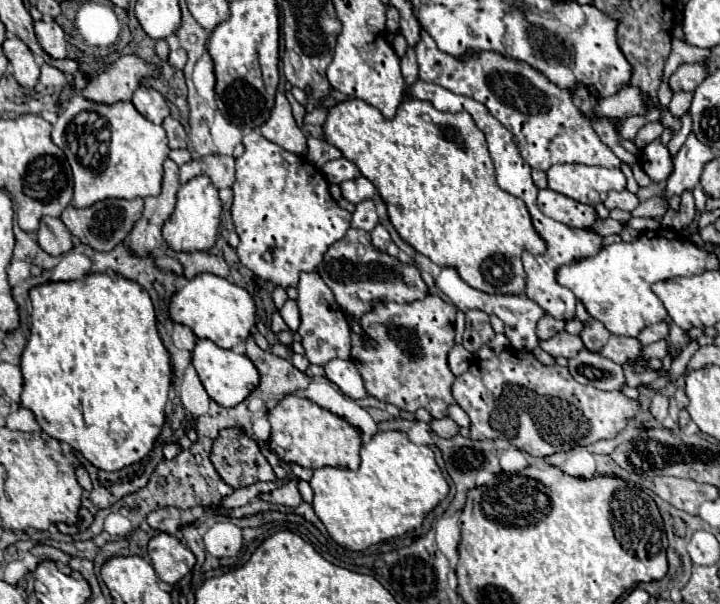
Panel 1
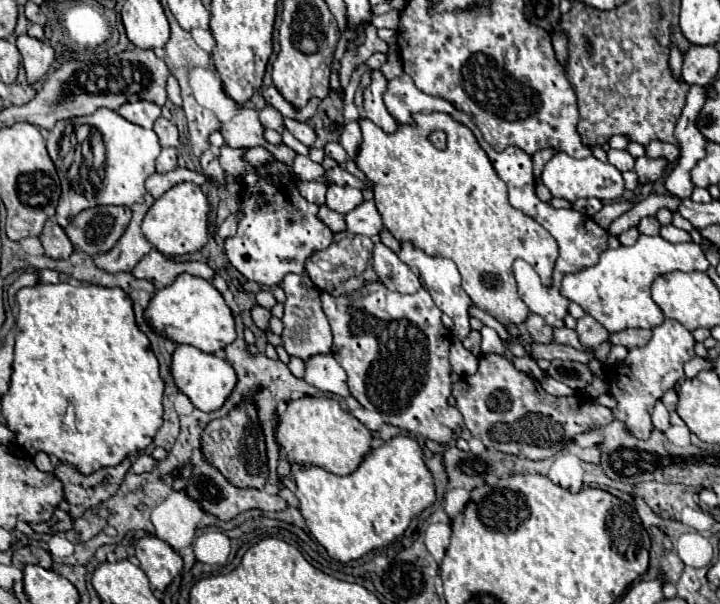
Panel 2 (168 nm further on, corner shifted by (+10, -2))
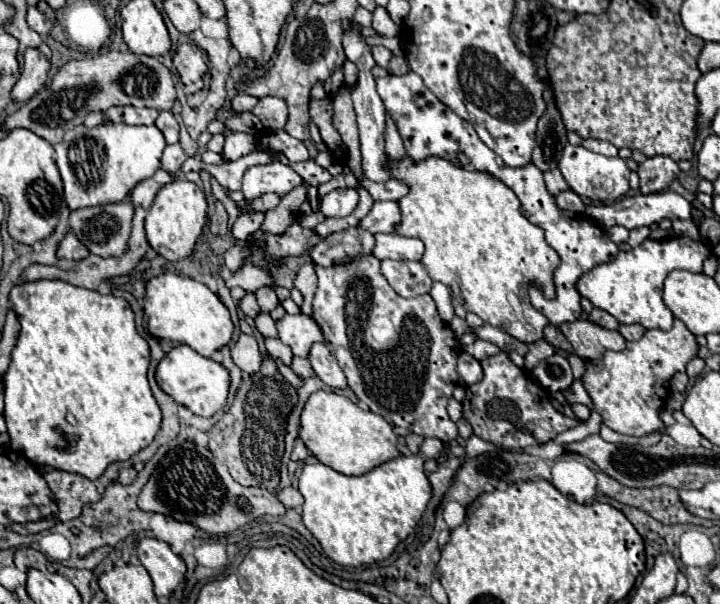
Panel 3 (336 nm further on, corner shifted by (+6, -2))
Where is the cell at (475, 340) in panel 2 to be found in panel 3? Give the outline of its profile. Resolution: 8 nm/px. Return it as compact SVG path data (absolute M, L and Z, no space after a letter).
M476 339L472 345L464 345L462 349L464 349L464 353L472 355L472 357L478 359L478 361L482 361L484 357L490 357L490 355L500 353L500 349L498 349L496 345L488 343L488 341L482 341L482 339Z

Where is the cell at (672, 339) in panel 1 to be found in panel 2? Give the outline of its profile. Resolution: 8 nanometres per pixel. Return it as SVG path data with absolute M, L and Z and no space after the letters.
M666 319L662 325L656 325L652 329L652 339L648 341L648 345L630 349L626 361L614 367L608 375L610 393L618 401L618 407L612 409L614 417L624 421L638 439L648 439L654 429L650 417L656 401L662 399L662 395L676 385L676 381L684 375L682 365L692 357L694 357L694 337L690 331L686 331L674 319Z

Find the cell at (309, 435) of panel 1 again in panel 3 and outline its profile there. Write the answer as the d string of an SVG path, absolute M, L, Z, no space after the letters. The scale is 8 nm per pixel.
M316 391L310 395L302 411L300 439L320 463L344 475L364 475L400 455L400 437L394 433L392 423L372 411L360 409L348 397L332 391Z

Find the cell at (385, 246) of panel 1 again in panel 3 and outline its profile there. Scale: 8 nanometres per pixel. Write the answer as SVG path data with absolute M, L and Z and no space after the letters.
M382 261L382 273L400 297L418 297L430 293L432 279L420 261Z

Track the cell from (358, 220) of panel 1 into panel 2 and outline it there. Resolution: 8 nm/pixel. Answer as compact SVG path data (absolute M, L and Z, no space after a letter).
M364 201L362 205L346 213L346 225L348 231L354 235L366 235L366 237L378 235L382 229L382 219L374 201Z

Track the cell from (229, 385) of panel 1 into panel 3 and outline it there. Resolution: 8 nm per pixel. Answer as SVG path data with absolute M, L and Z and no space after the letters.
M178 345L170 353L166 353L164 359L158 363L156 381L158 381L160 389L164 393L168 393L178 405L188 407L192 413L196 413L200 417L212 417L226 403L230 375L220 363L198 355L188 345Z

